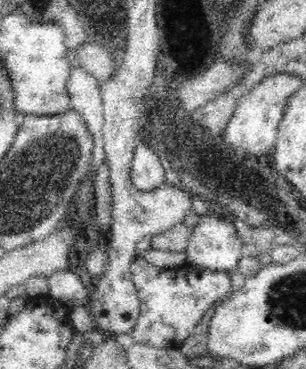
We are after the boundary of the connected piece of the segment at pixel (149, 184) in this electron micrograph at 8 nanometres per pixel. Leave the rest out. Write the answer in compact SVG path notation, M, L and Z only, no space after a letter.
M145 144L135 148L131 164L131 181L142 191L160 190L165 184L165 168L157 154Z

